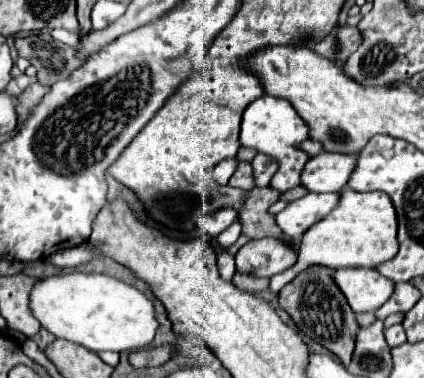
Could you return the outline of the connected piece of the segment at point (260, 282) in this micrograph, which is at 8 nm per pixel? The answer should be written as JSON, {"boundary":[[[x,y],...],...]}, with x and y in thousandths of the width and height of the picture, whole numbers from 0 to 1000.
{"boundary":[[[554,720],[550,746],[559,757],[568,757],[568,767],[587,767],[597,778],[611,778],[611,772],[620,772],[620,767],[634,762],[634,735],[606,735],[606,730],[573,725],[573,720]]]}

